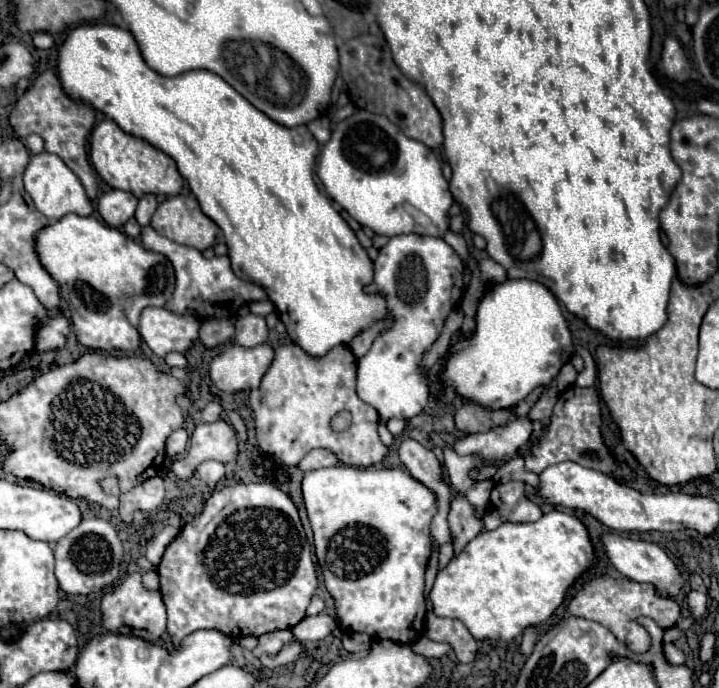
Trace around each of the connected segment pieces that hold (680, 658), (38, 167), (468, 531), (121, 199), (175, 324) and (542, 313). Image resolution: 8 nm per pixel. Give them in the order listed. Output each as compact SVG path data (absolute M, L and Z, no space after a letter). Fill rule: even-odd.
M664 645L664 655L672 665L682 665L684 663L684 655L676 645Z
M38 153L30 157L30 163L24 171L24 187L30 193L36 209L46 215L50 221L56 221L68 213L76 215L90 215L92 203L86 197L86 191L80 179L64 165L64 161L52 153Z
M454 497L454 505L450 505L450 513L448 513L448 525L450 525L450 541L456 557L462 553L466 543L480 533L482 519L474 515L474 507L466 499Z
M112 189L98 199L98 213L108 225L120 229L134 215L136 203L138 199L132 193Z
M146 307L140 313L140 337L154 355L164 357L170 351L184 353L198 339L200 321L192 315L174 315L162 307Z
M508 279L484 291L476 309L476 329L472 337L460 335L458 341L448 347L448 359L442 365L440 377L446 379L454 393L464 393L464 397L472 397L472 401L480 401L480 405L488 405L488 409L508 409L516 405L516 401L524 401L532 389L550 385L570 357L572 337L554 293L538 281Z

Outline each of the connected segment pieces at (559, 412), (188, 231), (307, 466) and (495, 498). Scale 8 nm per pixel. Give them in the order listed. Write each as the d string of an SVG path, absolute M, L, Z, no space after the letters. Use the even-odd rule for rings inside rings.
M572 385L560 395L558 403L554 405L550 427L546 429L546 433L538 439L538 443L532 447L530 455L526 457L526 469L534 471L534 473L542 473L548 465L562 463L562 461L576 461L584 467L598 469L604 473L614 473L620 477L632 475L630 469L626 469L624 465L618 465L612 459L612 455L608 453L608 449L602 441L602 435L600 435L600 397L598 397L598 391L594 387L582 389L578 385Z
M174 195L162 201L150 225L160 235L198 251L212 247L218 231L216 223L202 213L196 197L190 195Z
M312 449L310 453L304 455L304 459L298 463L298 469L302 471L312 471L312 469L320 469L320 467L332 467L338 465L338 459L332 451L328 449Z
M520 481L494 485L490 503L494 505L494 509L500 513L500 517L504 521L534 523L542 517L542 509L526 497L524 483L520 483Z

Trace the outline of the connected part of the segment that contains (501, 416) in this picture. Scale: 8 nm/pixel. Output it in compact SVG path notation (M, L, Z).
M458 397L454 399L454 407L456 429L462 433L486 433L488 429L496 429L496 425L508 425L508 421L512 421L508 411L486 411Z

